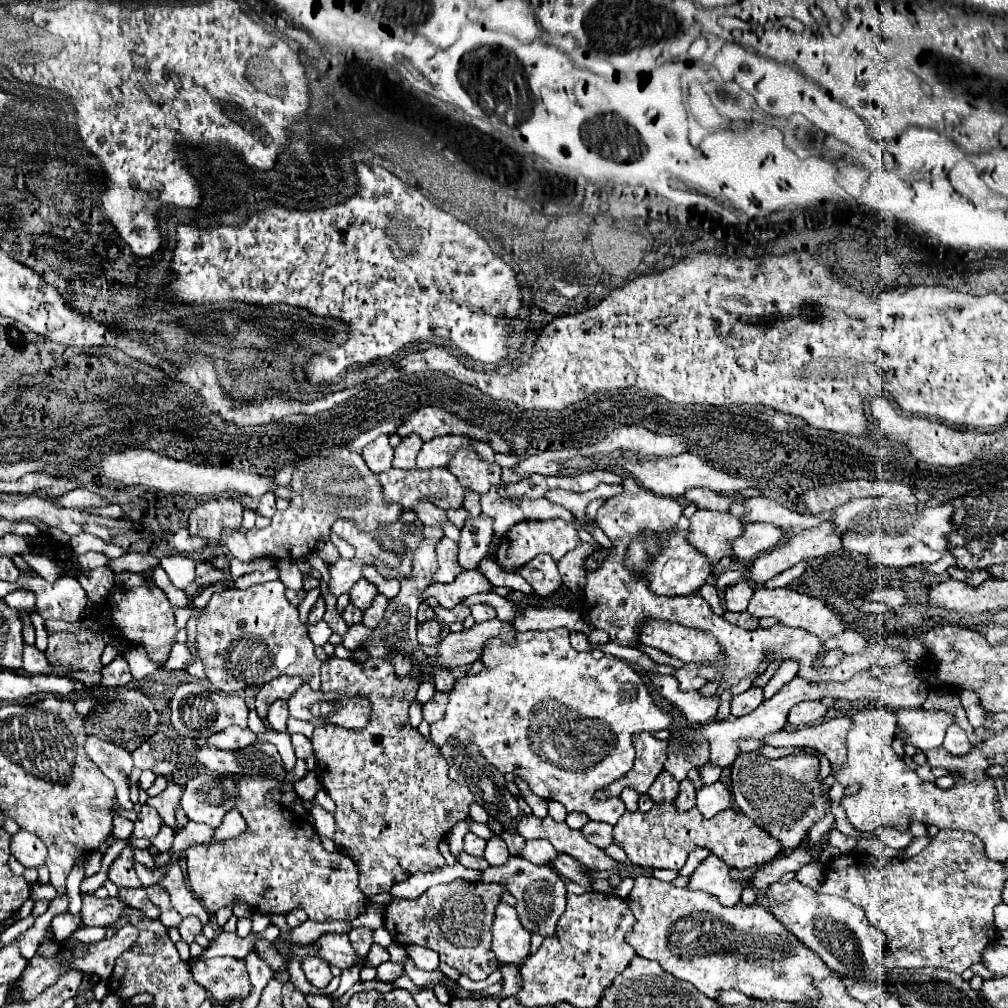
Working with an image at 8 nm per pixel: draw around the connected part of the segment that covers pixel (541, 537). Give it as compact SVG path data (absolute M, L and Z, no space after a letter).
M544 520L544 522L520 522L514 528L508 530L508 534L500 540L498 546L498 556L496 562L504 568L504 570L518 570L522 568L528 560L532 560L538 554L550 554L556 562L570 550L574 550L580 544L580 536L578 536L578 522L562 522L562 520Z

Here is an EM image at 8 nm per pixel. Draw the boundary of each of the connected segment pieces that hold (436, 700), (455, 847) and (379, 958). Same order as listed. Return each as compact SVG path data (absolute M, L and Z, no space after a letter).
M436 692L426 704L424 704L424 720L428 724L432 722L438 722L444 718L444 712L446 712L446 706L448 706L448 692Z
M466 820L458 822L456 826L450 830L448 842L450 842L450 850L452 850L454 856L458 856L458 852L463 850L463 838L466 832L468 832L468 822L466 822Z
M372 944L370 954L368 954L368 962L370 962L370 964L374 964L374 966L380 966L382 962L388 962L388 960L390 960L388 950L386 950L386 948L382 948L382 946L378 946L378 944Z

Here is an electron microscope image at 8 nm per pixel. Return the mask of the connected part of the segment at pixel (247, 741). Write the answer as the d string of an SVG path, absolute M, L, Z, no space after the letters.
M230 726L222 732L216 732L212 734L206 744L210 746L216 746L216 748L222 748L222 750L240 750L240 748L246 748L250 746L252 742L256 742L258 736L254 732L250 732L248 728L236 728L236 726Z

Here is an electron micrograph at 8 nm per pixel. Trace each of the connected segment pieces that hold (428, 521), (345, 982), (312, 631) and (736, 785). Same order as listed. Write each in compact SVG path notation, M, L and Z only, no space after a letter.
M424 502L424 504L418 504L412 510L416 512L416 516L420 518L420 522L424 526L444 526L444 522L446 522L446 512L440 510L440 508L436 508L434 504Z
M350 968L350 970L344 970L342 972L342 982L340 982L340 986L338 986L338 990L332 994L332 998L340 998L350 986L354 986L358 980L360 980L360 976L358 976L358 972L360 972L360 968Z
M320 620L318 624L308 626L308 634L310 634L310 640L314 642L314 646L324 646L328 642L332 630L330 630L330 626L324 620Z
M742 754L732 764L732 796L738 808L760 828L778 838L784 854L790 854L808 834L810 826L824 816L824 796L820 792L818 760L812 756L788 756L770 760L762 754Z

